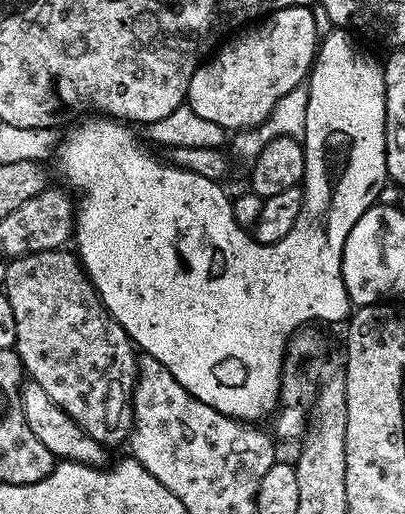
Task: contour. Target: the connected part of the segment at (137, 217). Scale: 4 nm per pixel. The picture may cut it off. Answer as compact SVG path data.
M332 28L319 39L316 60L312 63L312 69L306 79L309 92L309 103L306 109L305 134L302 139L304 148L304 203L298 212L298 220L294 220L294 228L282 236L274 244L267 246L256 241L255 237L245 227L234 220L232 211L232 198L223 190L223 185L214 180L206 180L206 176L198 176L198 172L183 170L177 166L171 166L163 157L151 154L149 147L136 139L136 134L131 125L123 121L107 116L88 116L85 122L72 126L68 135L63 135L62 141L54 151L54 163L60 169L64 177L63 185L73 191L81 190L84 195L78 198L78 209L74 214L74 250L78 255L85 273L88 274L97 295L104 308L112 314L128 333L133 343L147 357L158 360L202 404L210 404L218 412L222 412L231 418L237 418L240 422L259 423L259 418L271 419L280 406L280 377L284 367L284 352L288 348L288 342L297 330L305 324L316 324L323 314L353 313L352 301L348 298L346 284L342 280L342 252L346 244L346 236L350 236L350 228L358 224L358 216L366 212L370 207L377 205L380 193L384 190L384 182L389 181L386 168L386 88L384 87L384 67L381 59L375 58L368 50L359 46L361 43L349 31Z

